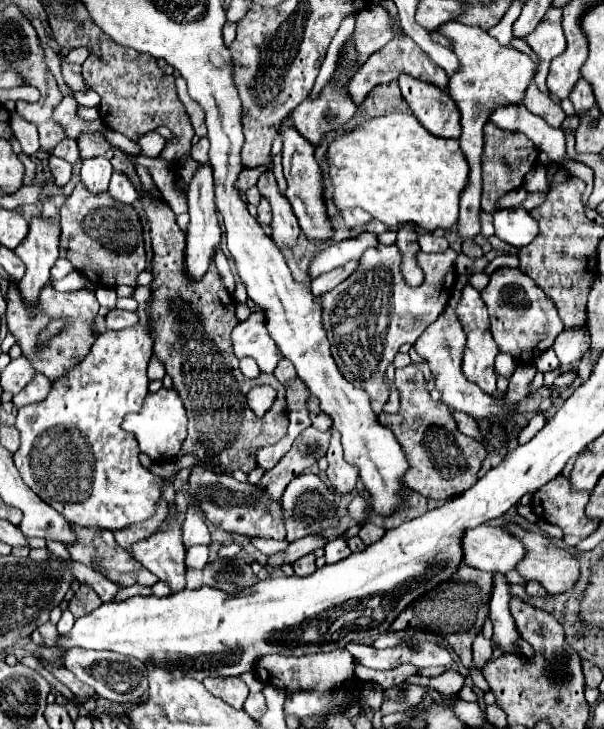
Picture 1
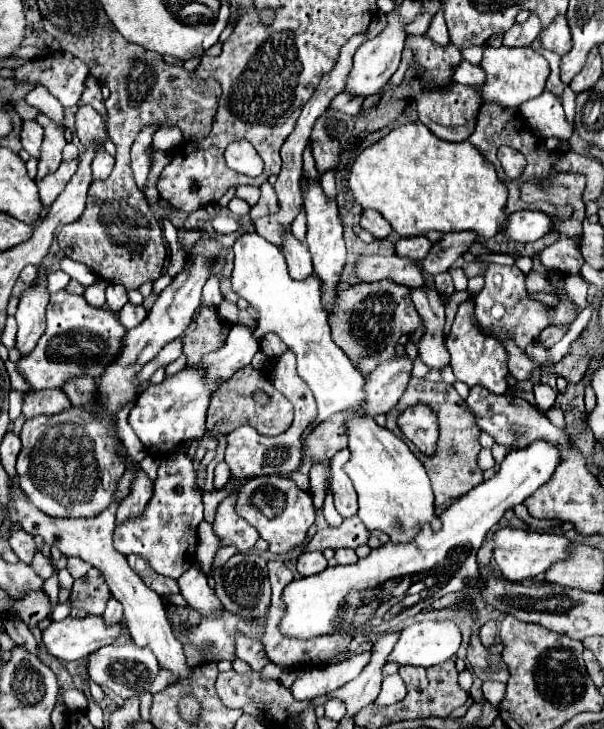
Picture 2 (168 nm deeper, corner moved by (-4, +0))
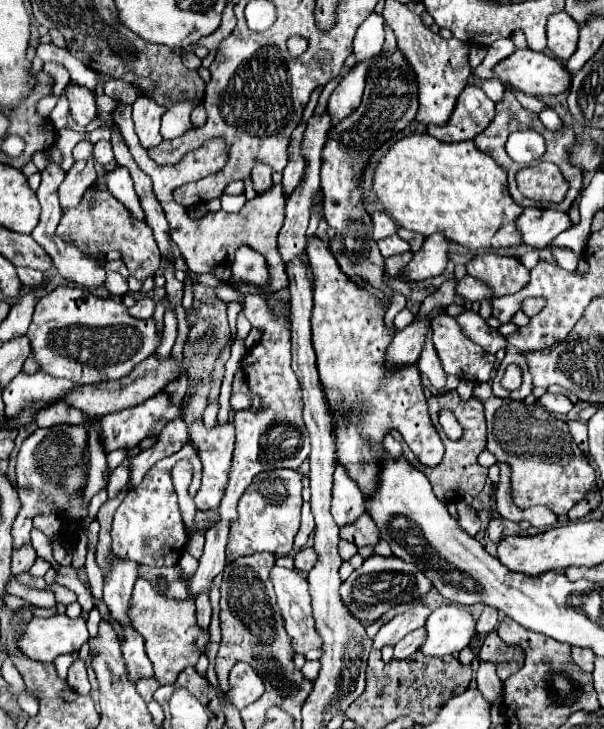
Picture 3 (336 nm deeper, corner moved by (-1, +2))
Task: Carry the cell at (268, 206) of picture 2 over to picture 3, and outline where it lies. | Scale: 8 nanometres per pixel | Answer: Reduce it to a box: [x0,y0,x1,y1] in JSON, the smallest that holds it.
[251,165,273,193]

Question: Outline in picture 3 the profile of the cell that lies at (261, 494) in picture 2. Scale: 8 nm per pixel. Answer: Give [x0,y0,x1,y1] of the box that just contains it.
[227,469,301,557]

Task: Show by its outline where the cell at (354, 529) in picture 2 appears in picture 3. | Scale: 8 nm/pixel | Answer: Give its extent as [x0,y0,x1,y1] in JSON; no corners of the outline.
[341,513,379,547]

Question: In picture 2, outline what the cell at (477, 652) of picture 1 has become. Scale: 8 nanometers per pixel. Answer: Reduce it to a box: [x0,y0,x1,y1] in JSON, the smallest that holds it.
[480,621,498,647]

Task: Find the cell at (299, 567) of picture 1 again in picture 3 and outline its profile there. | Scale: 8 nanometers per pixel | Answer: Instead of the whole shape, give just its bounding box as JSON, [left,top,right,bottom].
[295,547,317,573]

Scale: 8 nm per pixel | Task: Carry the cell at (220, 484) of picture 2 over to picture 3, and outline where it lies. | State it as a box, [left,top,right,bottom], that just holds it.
[191,421,235,511]

